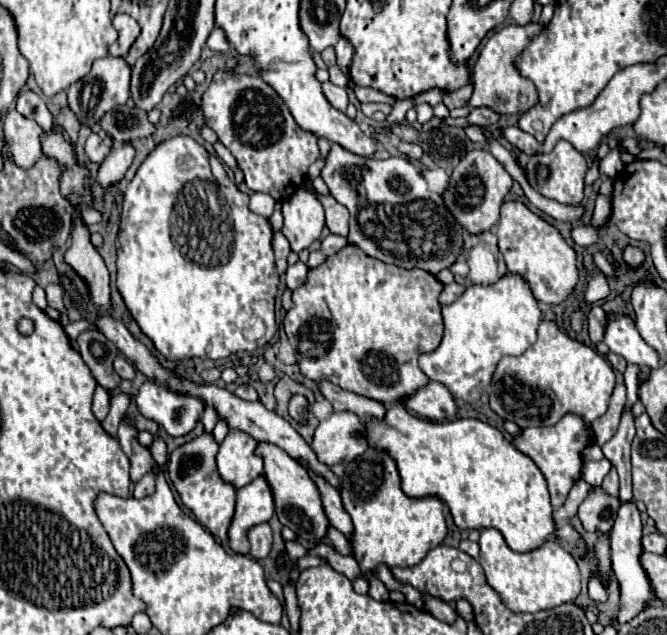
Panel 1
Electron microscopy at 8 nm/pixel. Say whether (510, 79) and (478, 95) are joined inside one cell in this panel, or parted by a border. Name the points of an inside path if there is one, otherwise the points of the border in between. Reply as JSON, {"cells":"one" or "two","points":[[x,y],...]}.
{"cells":"one","points":[[495,77]]}

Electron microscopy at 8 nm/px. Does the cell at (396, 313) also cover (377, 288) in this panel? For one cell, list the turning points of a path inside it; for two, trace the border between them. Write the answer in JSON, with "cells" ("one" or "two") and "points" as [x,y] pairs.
{"cells":"one","points":[[382,302]]}

